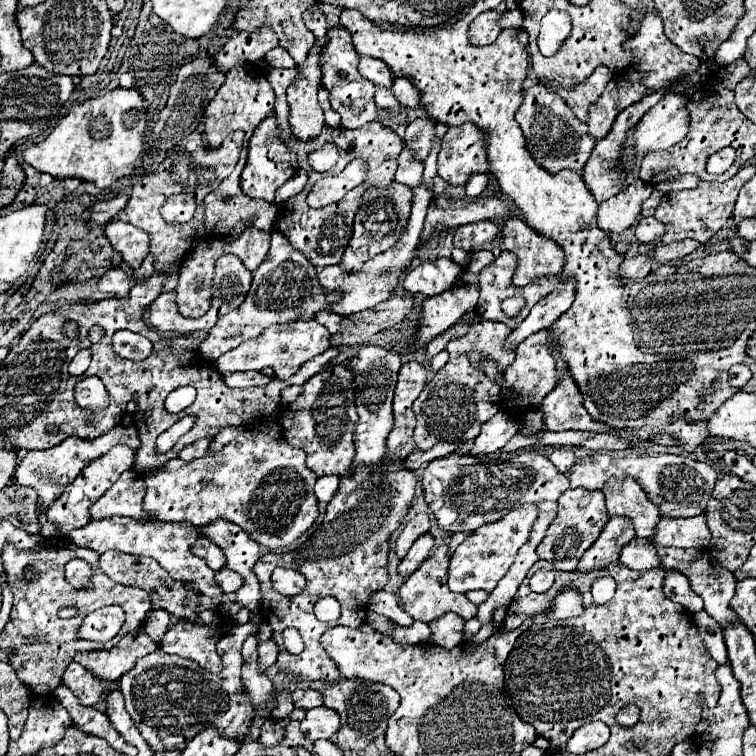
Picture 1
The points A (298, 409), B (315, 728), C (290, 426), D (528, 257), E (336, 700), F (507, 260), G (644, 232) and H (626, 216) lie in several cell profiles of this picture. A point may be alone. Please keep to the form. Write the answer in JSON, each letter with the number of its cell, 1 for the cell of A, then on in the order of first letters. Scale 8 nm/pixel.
{"A":1,"B":2,"C":1,"D":3,"E":4,"F":5,"G":6,"H":7}

